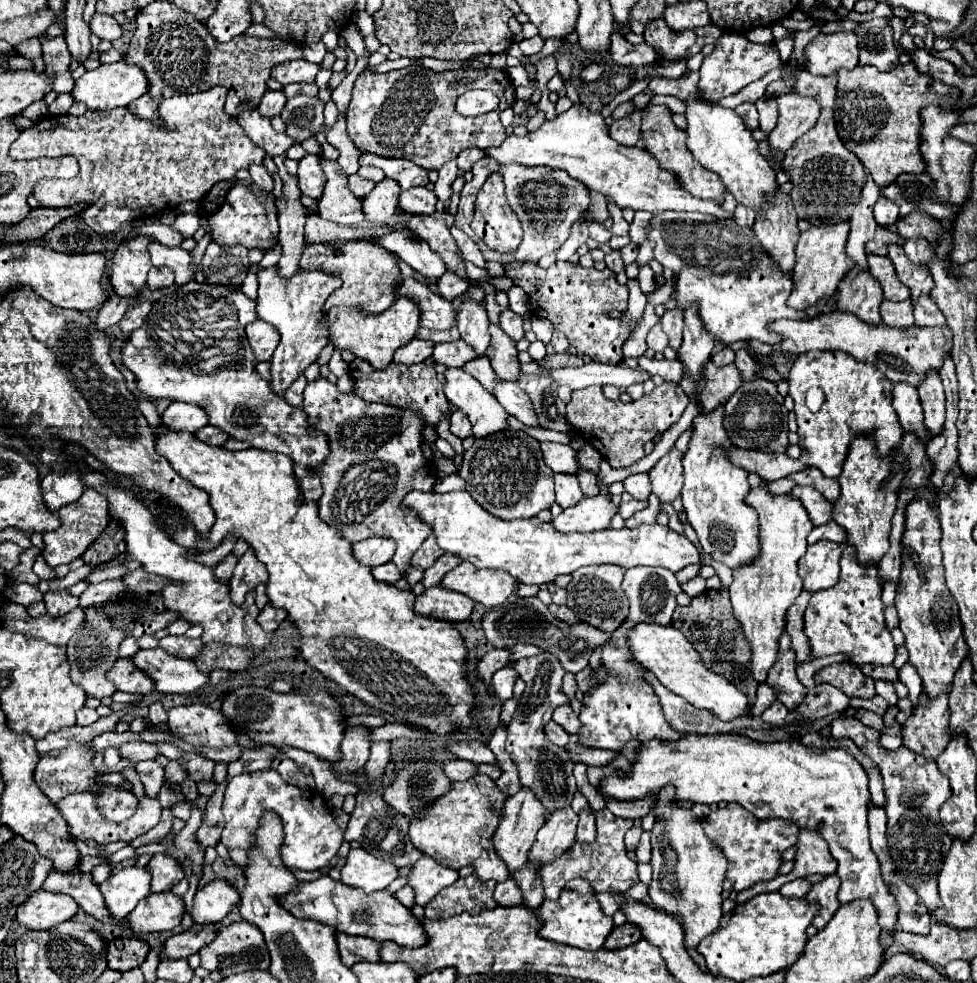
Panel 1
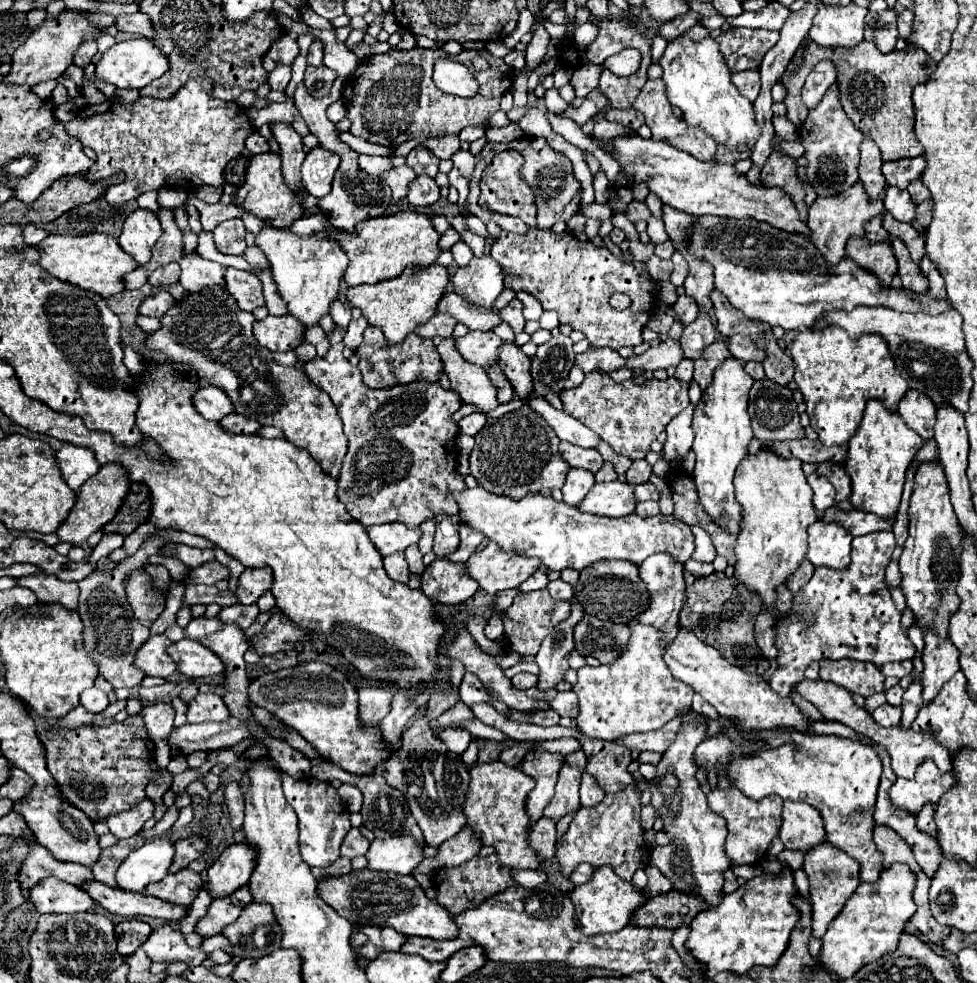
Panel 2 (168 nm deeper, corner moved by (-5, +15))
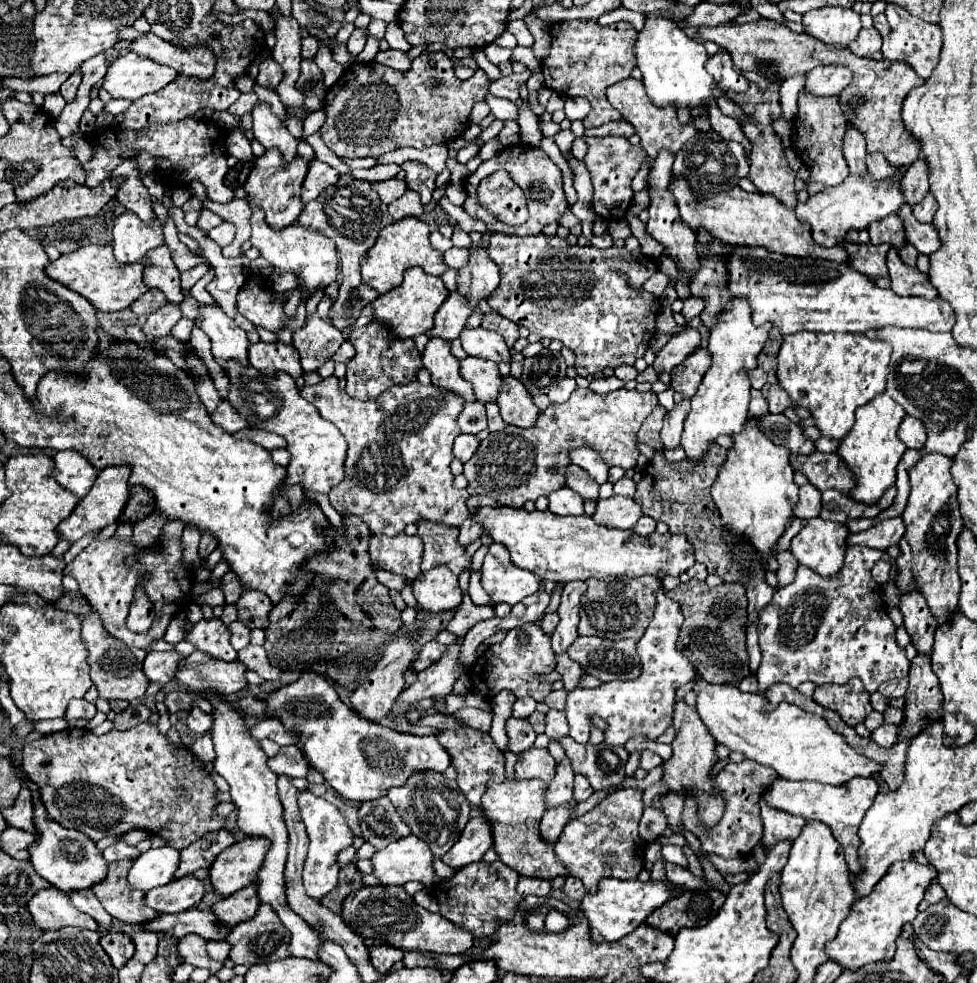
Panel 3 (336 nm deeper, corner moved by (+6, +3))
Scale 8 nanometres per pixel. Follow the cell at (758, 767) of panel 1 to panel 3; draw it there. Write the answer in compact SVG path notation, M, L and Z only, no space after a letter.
M855 777L845 785L823 785L823 783L799 783L799 781L787 781L787 779L775 779L763 793L763 799L775 807L775 809L783 809L787 813L793 815L801 815L805 819L817 819L829 825L833 837L839 841L839 845L845 851L845 861L851 873L861 871L859 867L859 837L857 837L857 829L867 813L867 809L873 805L873 799L877 795L875 789L875 779L869 777Z

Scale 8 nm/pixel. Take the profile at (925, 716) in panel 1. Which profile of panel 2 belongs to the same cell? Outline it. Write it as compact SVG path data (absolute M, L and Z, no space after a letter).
M924 637L926 649L922 653L922 701L928 705L932 697L942 689L942 685L960 669L960 655L958 649L940 637Z

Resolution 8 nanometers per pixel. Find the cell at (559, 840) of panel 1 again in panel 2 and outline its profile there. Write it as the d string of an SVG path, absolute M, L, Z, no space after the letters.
M564 765L558 775L556 783L556 795L548 803L548 809L544 809L544 817L552 821L560 821L564 815L580 809L580 799L578 799L578 787L580 787L580 769Z

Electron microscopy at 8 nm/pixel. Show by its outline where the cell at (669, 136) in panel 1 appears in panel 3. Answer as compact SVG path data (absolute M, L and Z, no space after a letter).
M633 77L611 85L611 89L607 91L607 99L623 115L623 119L635 127L635 131L641 139L641 147L647 151L647 155L651 159L655 159L661 149L669 149L671 153L677 153L697 133L697 129L691 123L685 123L685 125L679 123L675 109L657 109L657 105L653 105L653 101L649 101L643 83Z

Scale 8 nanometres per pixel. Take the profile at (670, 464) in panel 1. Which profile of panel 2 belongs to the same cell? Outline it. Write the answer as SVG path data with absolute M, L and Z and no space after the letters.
M686 407L682 413L678 413L676 419L672 419L668 425L666 425L666 433L668 433L668 439L662 447L660 453L648 453L646 459L650 463L656 463L658 459L664 459L668 463L682 463L684 457L688 455L690 447L692 447L692 439L694 439L694 433L692 433L692 407Z

